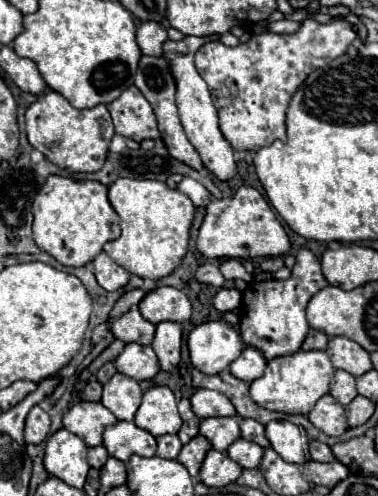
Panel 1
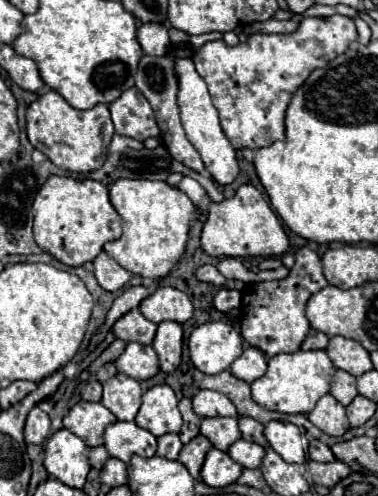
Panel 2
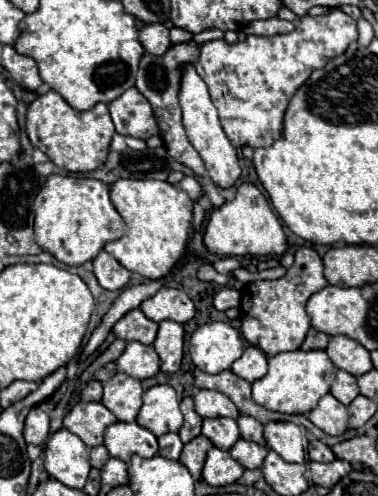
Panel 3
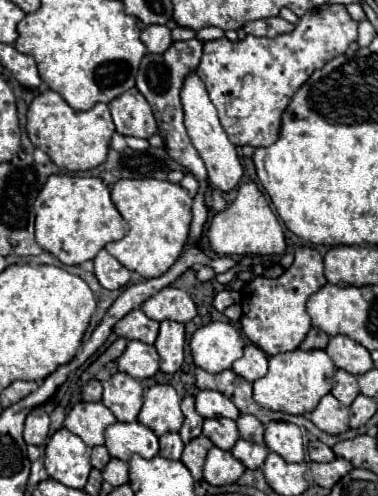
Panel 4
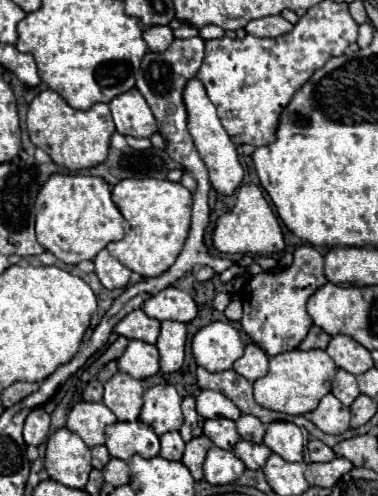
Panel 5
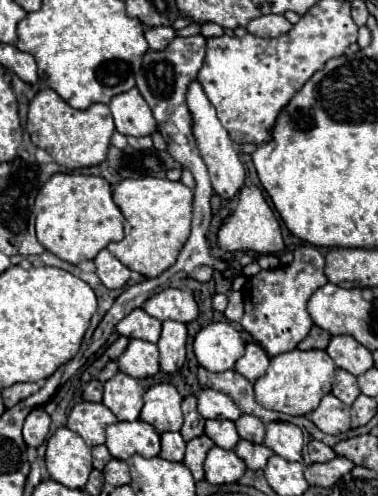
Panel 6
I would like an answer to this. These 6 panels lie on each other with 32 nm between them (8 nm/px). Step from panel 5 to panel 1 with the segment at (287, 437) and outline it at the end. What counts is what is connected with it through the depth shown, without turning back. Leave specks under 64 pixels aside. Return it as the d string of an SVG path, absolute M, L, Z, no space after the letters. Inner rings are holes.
M272 420L272 422L266 426L266 436L268 436L268 440L270 440L270 446L272 446L286 462L296 462L296 464L304 464L304 462L306 462L300 430L298 430L298 426L294 426L292 422Z

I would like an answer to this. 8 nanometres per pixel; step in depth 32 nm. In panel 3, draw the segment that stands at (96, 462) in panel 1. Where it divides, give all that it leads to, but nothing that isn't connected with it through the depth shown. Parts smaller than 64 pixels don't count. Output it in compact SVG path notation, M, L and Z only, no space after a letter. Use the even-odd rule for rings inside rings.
M96 446L96 448L92 448L92 452L90 452L90 464L92 464L94 468L102 468L102 466L108 462L108 458L110 458L110 454L108 454L106 446Z

